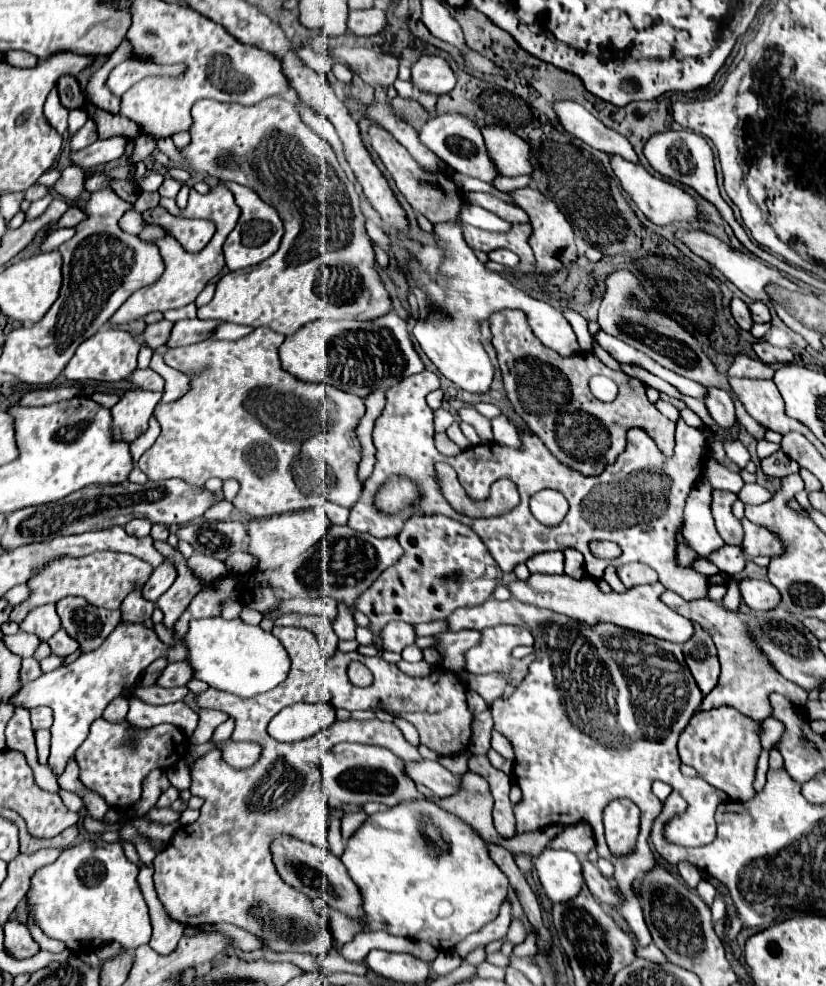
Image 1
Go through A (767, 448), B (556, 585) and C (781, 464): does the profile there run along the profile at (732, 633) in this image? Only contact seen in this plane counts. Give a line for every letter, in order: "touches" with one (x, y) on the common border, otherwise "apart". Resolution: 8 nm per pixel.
A: apart
B: touches (674, 610)
C: apart

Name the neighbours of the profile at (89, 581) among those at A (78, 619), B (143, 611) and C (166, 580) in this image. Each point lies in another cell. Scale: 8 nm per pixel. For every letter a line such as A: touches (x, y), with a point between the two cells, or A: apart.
A: touches (88, 602)
B: touches (127, 594)
C: touches (148, 577)

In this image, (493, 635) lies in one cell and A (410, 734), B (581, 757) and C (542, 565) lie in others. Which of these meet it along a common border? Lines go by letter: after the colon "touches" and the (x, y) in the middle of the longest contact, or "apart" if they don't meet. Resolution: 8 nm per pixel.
A: apart
B: touches (515, 625)
C: apart

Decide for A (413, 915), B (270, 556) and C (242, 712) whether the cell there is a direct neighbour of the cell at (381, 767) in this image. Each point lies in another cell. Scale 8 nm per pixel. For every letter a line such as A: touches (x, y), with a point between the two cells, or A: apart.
A: touches (406, 801)
B: apart
C: touches (372, 744)

